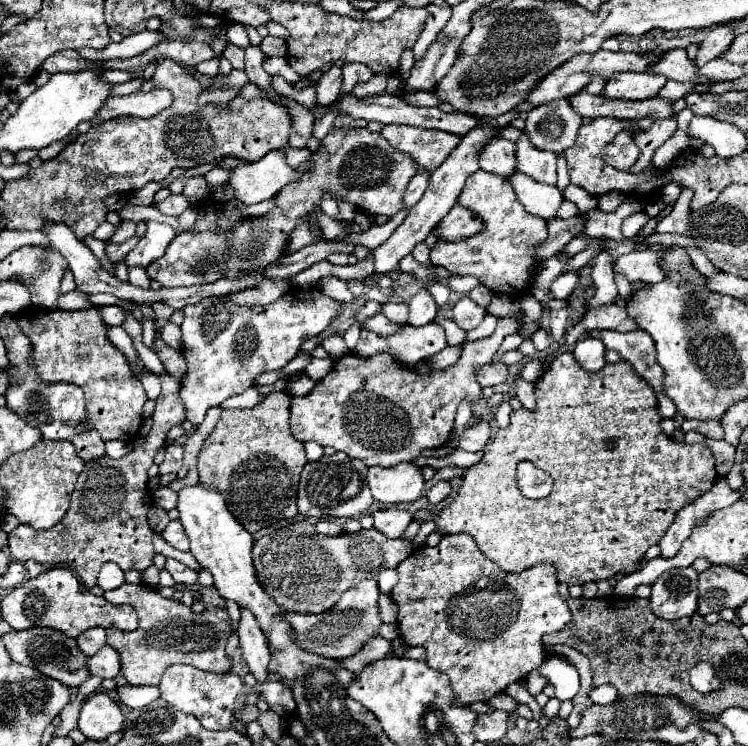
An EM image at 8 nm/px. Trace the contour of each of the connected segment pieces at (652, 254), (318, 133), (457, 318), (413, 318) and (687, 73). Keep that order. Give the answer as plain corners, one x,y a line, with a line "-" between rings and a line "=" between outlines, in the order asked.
648,248
642,252
630,252
616,260
614,272
622,272
628,276
628,280
644,280
650,284
662,282
666,278
666,272
662,268
662,254
=
330,108
330,110
326,110
324,114
322,114
322,118
320,120
316,120
314,122
314,128
312,128
312,136
316,136
318,140
322,140
330,130
332,130
332,126
334,126
334,118
338,116
338,108
=
468,296
460,298
456,302
456,306
452,308
452,320
466,332
476,328
482,322
482,318
484,318
484,310
474,300
470,300
=
426,286
418,294
412,296
408,308
410,308
410,316
408,316
410,326
424,326
424,324
432,322
436,316
436,310
438,310
434,304
434,298
=
676,48
676,50
670,50
664,54
664,58
660,62
656,62
654,66
650,66
650,74
662,74
670,80
676,80
676,82
696,82
696,84
706,84
706,86
712,86
714,80
708,80
708,78
700,78
696,74
696,64
686,56
686,50
684,48

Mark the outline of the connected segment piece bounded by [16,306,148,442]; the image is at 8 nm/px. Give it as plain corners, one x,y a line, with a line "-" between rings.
30,306
16,316
22,332
32,344
32,364
40,374
42,382
70,382
82,388
86,400
86,426
96,428
102,440
122,440
132,442
138,436
142,424
142,406
148,400
138,378
134,378
124,354
108,340
108,326
104,324
100,310
96,306
80,312
54,312

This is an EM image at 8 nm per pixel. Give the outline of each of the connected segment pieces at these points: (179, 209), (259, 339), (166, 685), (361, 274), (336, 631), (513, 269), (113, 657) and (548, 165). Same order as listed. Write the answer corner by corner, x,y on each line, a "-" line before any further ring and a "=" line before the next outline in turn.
172,194
172,196
168,196
166,200
156,202
154,206
156,206
162,214
168,214
168,216
180,216
190,204
188,204
188,200
186,200
182,194
=
318,288
310,290
288,290
282,298
268,306
236,306
228,302
226,298
204,298
198,304
190,304
184,308
184,322
182,322
182,350
188,362
186,376
182,380
182,402
186,406
186,420
194,426
198,426
208,408
218,406
226,398
244,392
246,388
252,386
252,380
262,374
262,372
272,372
272,370
282,370
300,350
300,346
312,338
322,334
332,320
340,312
340,302
324,296
=
176,664
170,666
160,682
160,698
182,712
188,712
200,720
206,730
226,730
234,718
236,700
242,694
244,682
236,674
208,674
194,666
=
372,256
366,258
366,260
358,260
358,264
354,266
340,266
340,272
336,272
336,266
330,266
330,274
344,280
344,282
350,282
350,280
358,280
358,282
364,282
368,276
374,274
374,260
=
364,580
364,582
356,584
354,588
346,590
342,594
340,602
332,610
326,610
324,614
296,614
296,612
292,612
292,614
284,614
284,618
292,624
292,628
296,632
296,638
298,638
298,644
304,646
304,650
314,652
314,654
322,654
326,658
336,658
336,660
354,656
370,638
378,636
378,628
382,624
380,614
378,614
378,586
376,586
376,580
=
484,170
468,176
458,202
478,214
484,220
486,228
482,234
466,238
462,242
438,240
430,252
430,260
454,274
470,274
480,278
480,282
494,294
520,298
532,286
532,278
538,268
538,258
534,256
534,250
546,240
546,220
528,214
516,198
512,186
508,186
508,182
500,176
=
112,646
100,648
100,652
90,656
88,670
90,670
92,676
98,676
98,678
118,676
120,674
120,656
118,656
118,652
112,650
=
522,134
522,138
516,142
516,148
518,172
534,178
536,182
556,184
556,154
538,150
532,146
532,142
528,142
526,134

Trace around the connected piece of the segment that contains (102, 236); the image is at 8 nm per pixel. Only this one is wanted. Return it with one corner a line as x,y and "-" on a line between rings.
104,222
104,224
100,224
96,230
94,230
94,238
96,240
102,240
102,242
108,242
110,240
110,236
116,232
116,226
114,224
110,224
110,222

